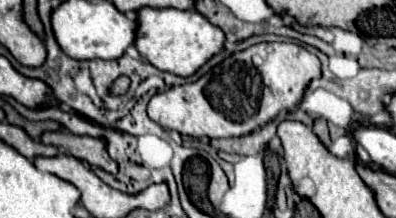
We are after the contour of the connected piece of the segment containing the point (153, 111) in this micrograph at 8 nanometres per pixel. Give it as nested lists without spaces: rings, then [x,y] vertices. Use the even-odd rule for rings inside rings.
[[[258,43],[234,53],[198,81],[154,95],[148,103],[148,115],[164,129],[190,137],[240,137],[270,123],[280,111],[294,109],[308,83],[318,77],[322,77],[320,59],[302,45]]]

